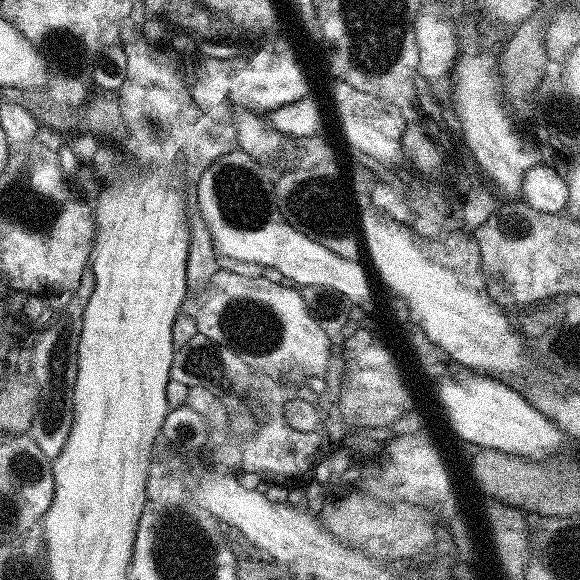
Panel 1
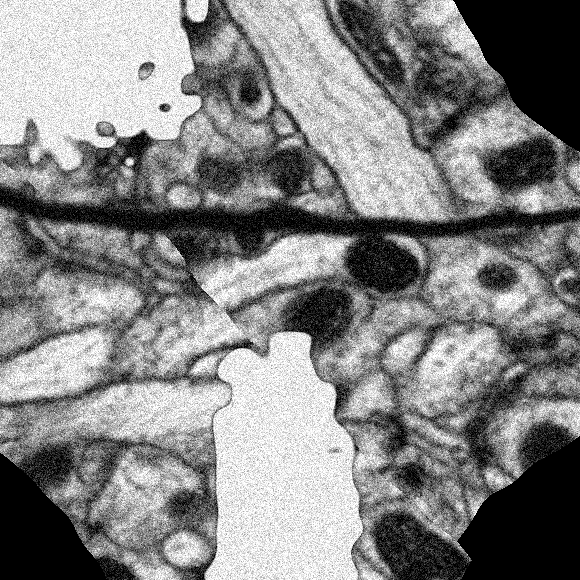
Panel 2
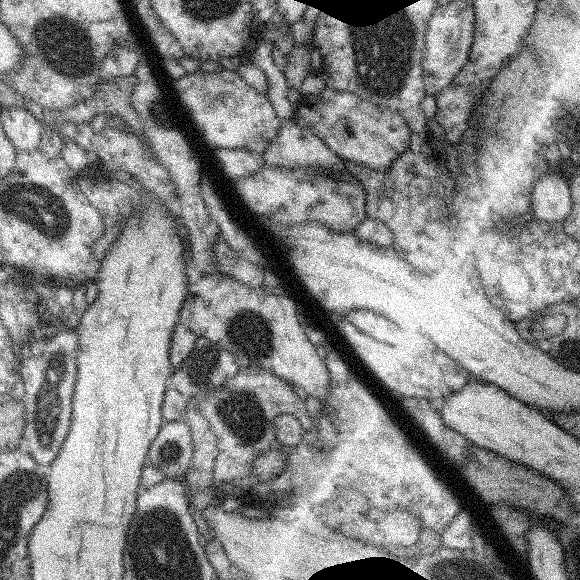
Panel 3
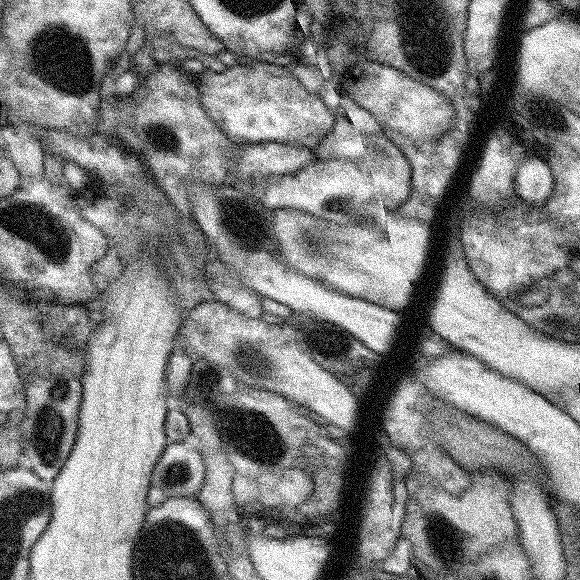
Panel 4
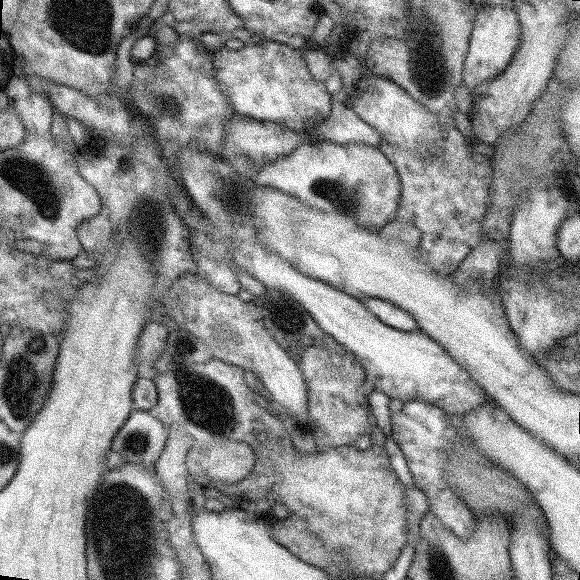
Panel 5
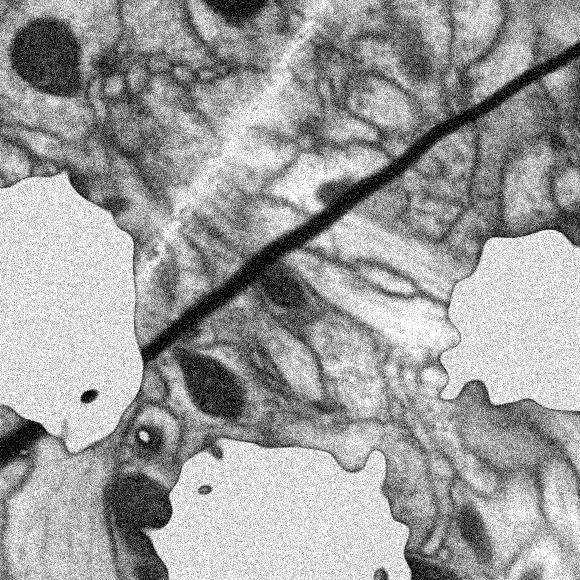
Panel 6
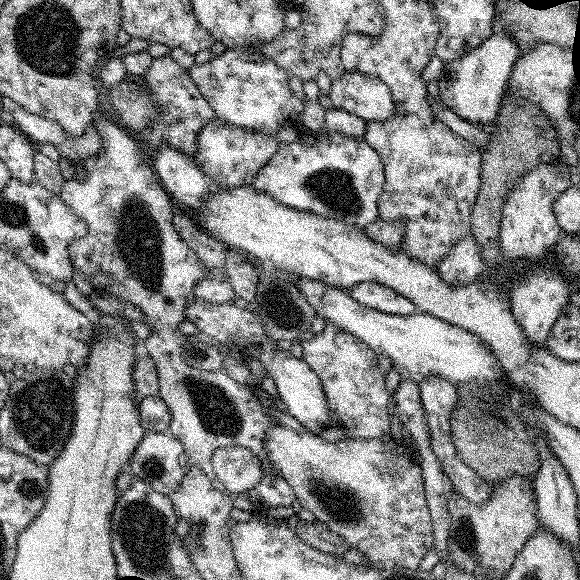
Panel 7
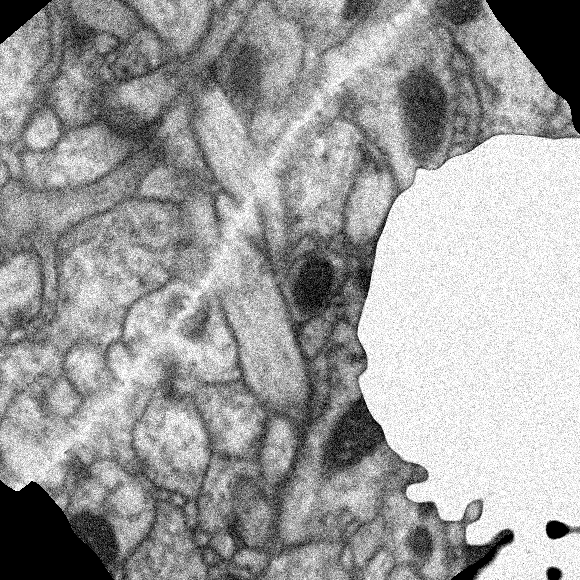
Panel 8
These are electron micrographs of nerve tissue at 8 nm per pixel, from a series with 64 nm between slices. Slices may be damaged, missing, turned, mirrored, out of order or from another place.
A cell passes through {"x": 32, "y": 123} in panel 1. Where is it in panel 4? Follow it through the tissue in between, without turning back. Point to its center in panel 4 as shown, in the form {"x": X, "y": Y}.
{"x": 28, "y": 154}

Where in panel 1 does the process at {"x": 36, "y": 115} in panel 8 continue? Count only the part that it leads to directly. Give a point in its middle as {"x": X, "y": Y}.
{"x": 543, "y": 187}

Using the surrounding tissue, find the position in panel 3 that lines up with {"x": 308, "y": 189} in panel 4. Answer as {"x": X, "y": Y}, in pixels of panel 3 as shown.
{"x": 253, "y": 196}

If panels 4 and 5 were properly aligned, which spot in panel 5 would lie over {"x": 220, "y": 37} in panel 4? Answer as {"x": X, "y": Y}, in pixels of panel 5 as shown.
{"x": 240, "y": 14}

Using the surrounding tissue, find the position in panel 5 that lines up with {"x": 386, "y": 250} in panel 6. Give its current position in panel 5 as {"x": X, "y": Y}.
{"x": 390, "y": 284}

